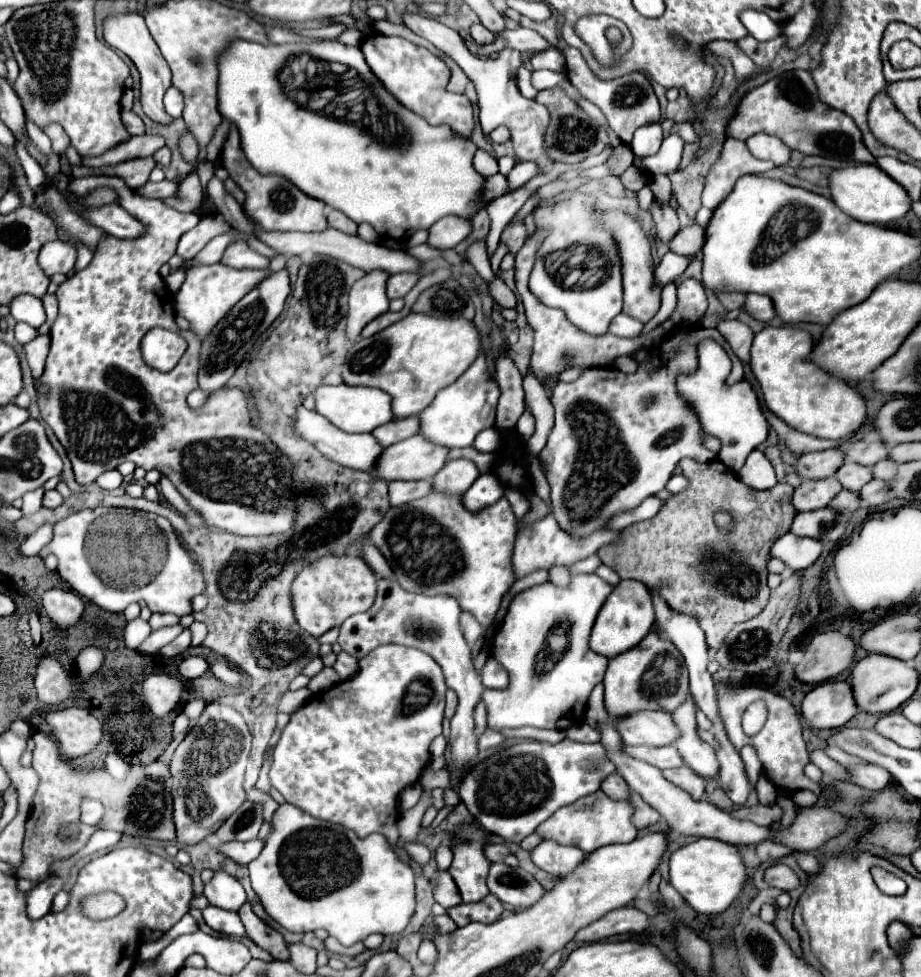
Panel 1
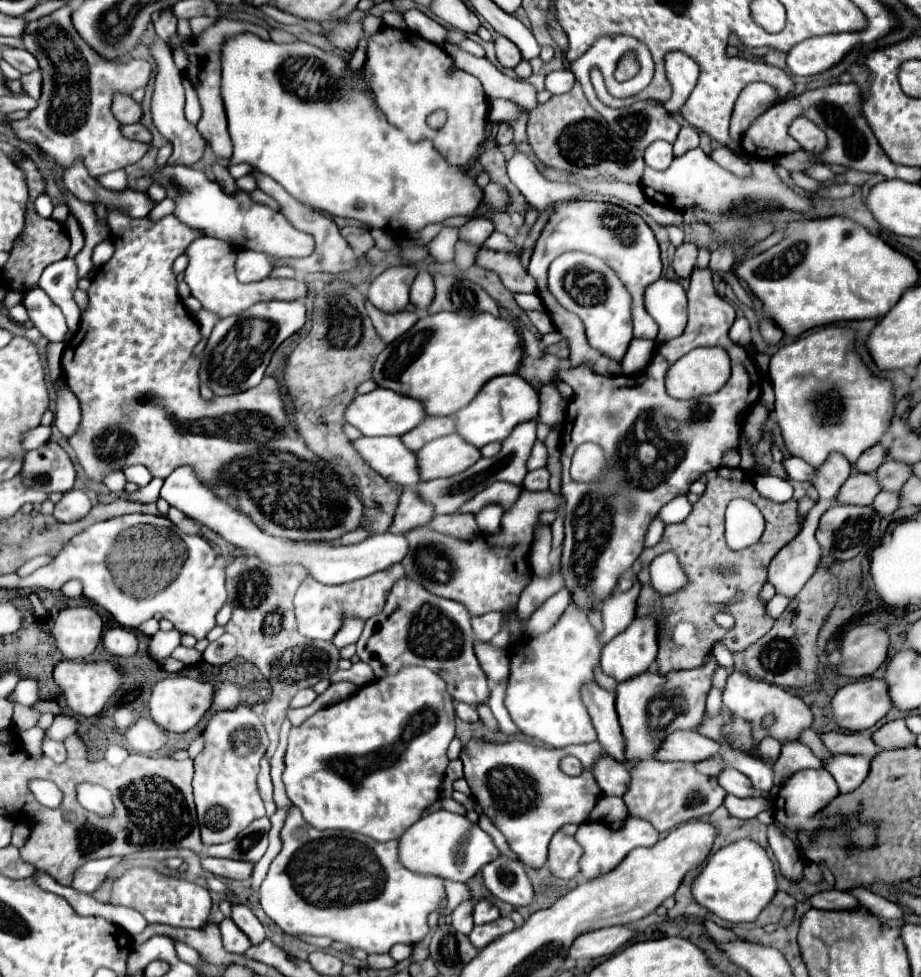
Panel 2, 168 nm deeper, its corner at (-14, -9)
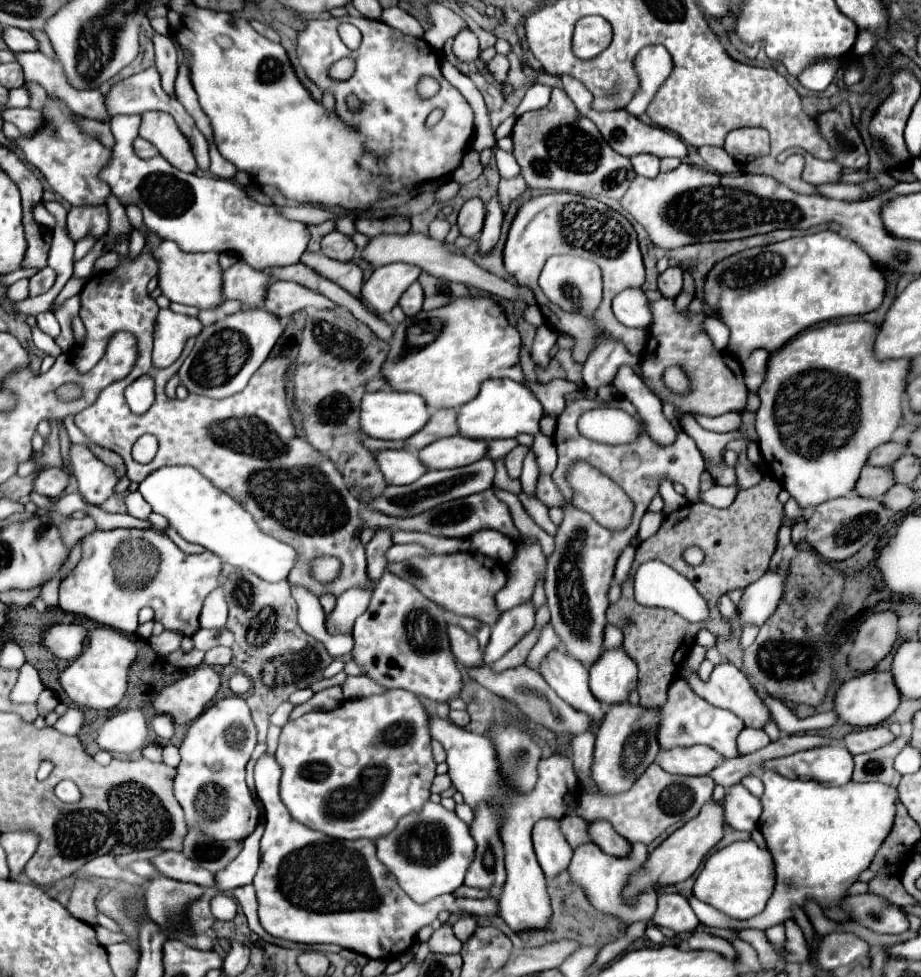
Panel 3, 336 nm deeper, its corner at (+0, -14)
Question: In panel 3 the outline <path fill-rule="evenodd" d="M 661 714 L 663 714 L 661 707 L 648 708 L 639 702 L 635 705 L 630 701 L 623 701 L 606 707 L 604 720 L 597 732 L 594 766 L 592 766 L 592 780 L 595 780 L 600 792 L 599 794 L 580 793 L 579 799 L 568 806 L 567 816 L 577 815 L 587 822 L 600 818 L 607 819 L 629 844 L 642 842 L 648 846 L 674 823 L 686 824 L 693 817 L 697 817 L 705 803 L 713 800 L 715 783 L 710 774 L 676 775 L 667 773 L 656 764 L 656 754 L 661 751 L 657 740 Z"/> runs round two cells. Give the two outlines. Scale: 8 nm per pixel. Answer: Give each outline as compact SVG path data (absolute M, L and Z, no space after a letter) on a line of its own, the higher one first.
M623 701L606 707L604 720L597 732L592 766L592 780L598 785L599 794L626 791L655 762L656 754L661 751L657 740L661 714L661 707L648 708L639 702L635 705Z
M656 762L624 792L616 794L580 793L579 799L568 806L567 816L577 815L583 821L607 819L629 844L642 842L647 846L674 823L685 823L697 817L700 810L713 800L715 783L708 775L689 776L667 773Z

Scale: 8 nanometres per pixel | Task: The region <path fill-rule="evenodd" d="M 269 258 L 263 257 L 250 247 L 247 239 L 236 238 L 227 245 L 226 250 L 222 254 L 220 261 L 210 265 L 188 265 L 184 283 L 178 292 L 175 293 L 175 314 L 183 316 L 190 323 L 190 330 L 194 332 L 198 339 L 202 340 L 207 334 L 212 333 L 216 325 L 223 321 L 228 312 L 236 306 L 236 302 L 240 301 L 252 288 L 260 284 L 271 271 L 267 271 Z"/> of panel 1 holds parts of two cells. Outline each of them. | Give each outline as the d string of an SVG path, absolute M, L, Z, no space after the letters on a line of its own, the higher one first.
M236 238L227 245L219 262L239 270L265 270L269 265L269 258L263 257L263 255L254 251L247 239Z
M220 262L210 265L188 265L184 283L175 293L175 314L183 316L190 323L190 330L202 340L212 333L228 312L236 306L252 288L260 284L271 271L234 269Z

